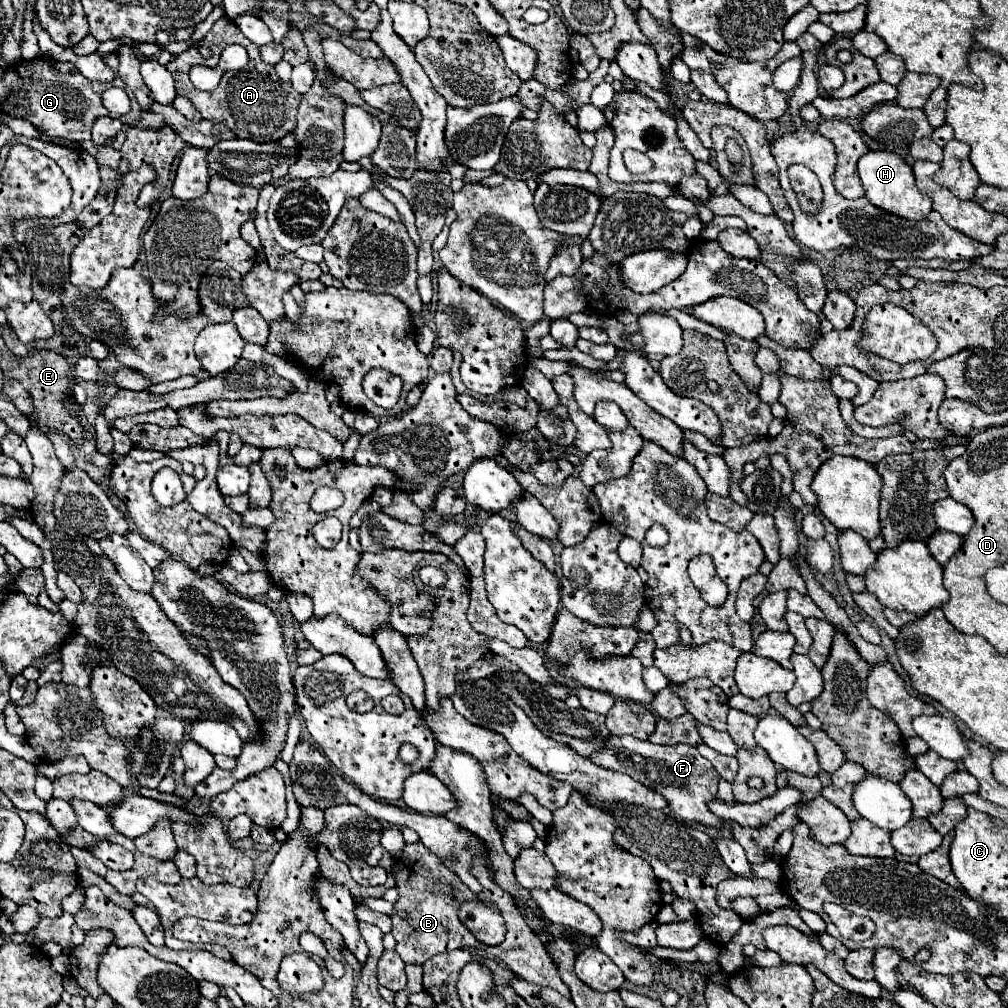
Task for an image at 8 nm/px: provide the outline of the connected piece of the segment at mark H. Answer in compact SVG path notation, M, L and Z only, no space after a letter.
M868 149L860 161L858 161L858 173L866 191L866 199L876 203L876 207L912 219L912 221L920 221L924 219L930 211L932 211L932 201L928 199L928 195L922 195L920 189L916 187L916 179L912 173L912 167L894 151L874 151Z

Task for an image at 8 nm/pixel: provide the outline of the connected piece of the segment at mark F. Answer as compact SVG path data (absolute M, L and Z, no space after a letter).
M610 737L604 749L600 749L596 755L590 755L594 763L600 763L600 767L608 767L612 771L620 771L630 775L634 781L658 791L666 803L668 811L676 817L682 817L684 821L696 821L704 827L712 827L716 831L722 831L724 823L720 817L716 817L708 803L716 797L720 775L716 775L716 769L712 763L708 763L696 747L690 745L654 745L650 741L638 741L634 737Z

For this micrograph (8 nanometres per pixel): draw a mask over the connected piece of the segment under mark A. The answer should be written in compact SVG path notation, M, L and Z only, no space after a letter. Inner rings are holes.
M222 17L214 23L214 27L206 33L206 37L192 45L186 53L180 53L176 59L172 59L166 69L174 75L176 79L176 91L178 95L190 99L194 103L194 107L200 111L200 115L204 119L208 119L210 123L224 123L226 127L230 127L236 137L240 139L252 139L252 141L258 141L258 143L266 143L266 141L278 141L282 139L284 135L288 135L292 131L292 127L296 127L296 111L298 111L298 105L300 105L300 99L302 95L292 87L292 83L286 83L282 81L274 67L264 63L260 59L260 53L258 53L258 47L248 41L240 31L238 27ZM232 43L238 43L242 47L246 47L248 51L248 65L240 71L224 71L218 87L214 91L200 91L192 85L188 73L192 69L192 65L200 63L200 65L210 65L210 67L216 67L218 61L220 61L220 53L224 47L232 45ZM198 45L206 45L210 51L212 51L212 57L204 59L198 51Z

